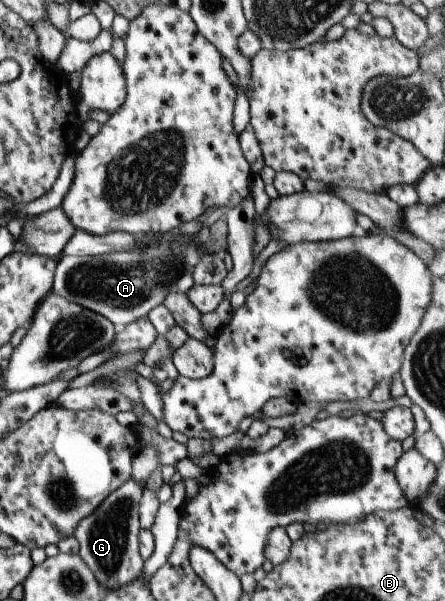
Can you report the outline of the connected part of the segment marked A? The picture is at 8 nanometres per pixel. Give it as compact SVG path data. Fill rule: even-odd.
M178 231L150 234L152 241L148 241L142 251L132 249L104 255L61 257L51 292L103 315L113 323L115 333L120 333L129 323L147 317L171 293L187 293L193 286L194 267L208 251L204 247L205 238L196 241L192 236Z

